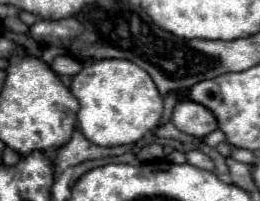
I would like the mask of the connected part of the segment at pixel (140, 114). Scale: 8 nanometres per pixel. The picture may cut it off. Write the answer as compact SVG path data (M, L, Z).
M102 59L74 75L70 85L72 95L78 99L78 127L84 137L102 147L128 145L140 141L148 131L152 131L160 117L164 99L158 93L154 81L136 63L126 63L126 59Z

